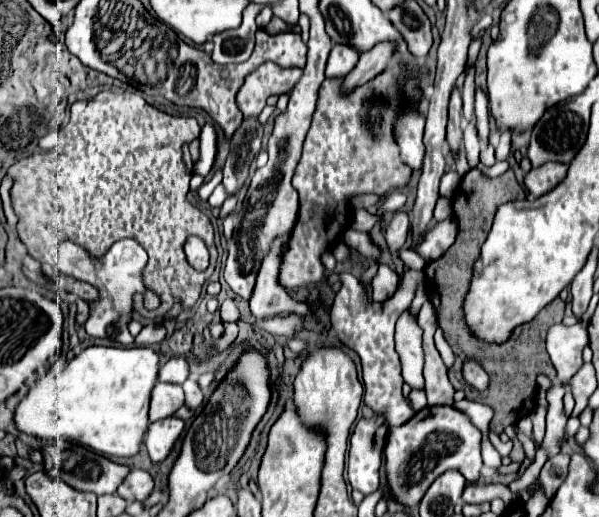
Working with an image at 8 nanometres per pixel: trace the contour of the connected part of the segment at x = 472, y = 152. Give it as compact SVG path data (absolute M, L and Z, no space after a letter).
M469 123L463 131L463 147L467 151L467 161L471 167L475 167L479 163L479 151L481 151L481 145L479 145L479 137L477 137L477 129L475 129L475 123Z

